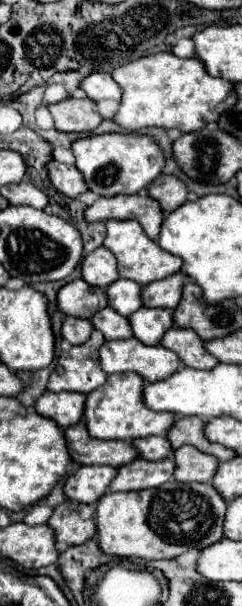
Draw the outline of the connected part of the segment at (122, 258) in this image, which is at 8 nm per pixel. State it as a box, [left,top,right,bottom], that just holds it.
[103,220,183,286]

